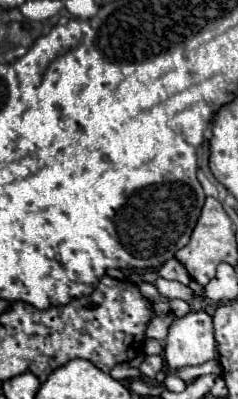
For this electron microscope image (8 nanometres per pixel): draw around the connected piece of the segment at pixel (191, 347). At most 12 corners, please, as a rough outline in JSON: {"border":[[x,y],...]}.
{"border":[[208,313],[172,323],[164,361],[172,371],[214,357]]}

